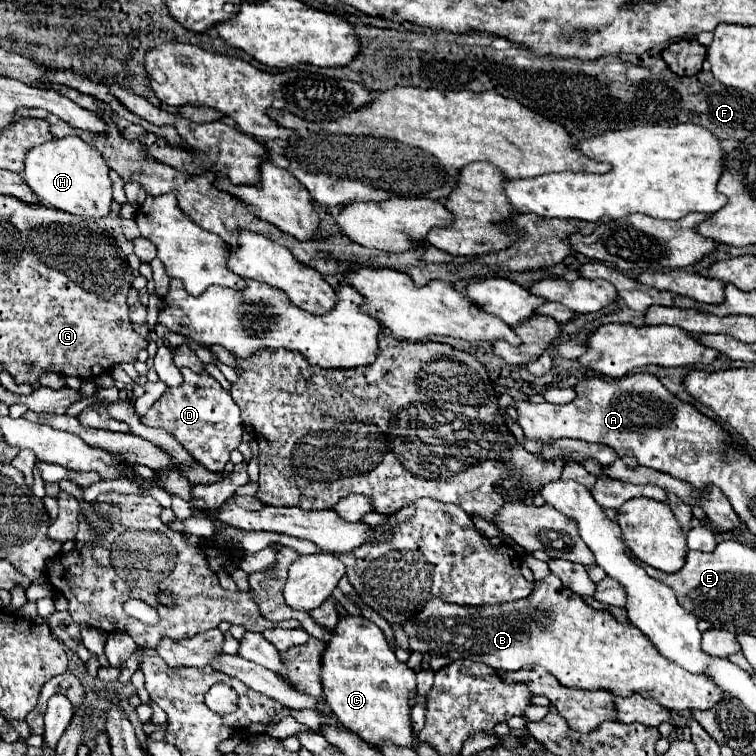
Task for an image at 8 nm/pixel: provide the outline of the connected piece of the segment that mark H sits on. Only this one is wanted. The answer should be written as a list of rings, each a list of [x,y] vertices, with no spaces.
[[[77,136],[51,140],[31,150],[27,154],[25,170],[21,176],[45,206],[53,206],[57,210],[85,218],[103,218],[111,214],[113,184],[109,178],[109,166],[103,162],[103,156],[95,148]]]

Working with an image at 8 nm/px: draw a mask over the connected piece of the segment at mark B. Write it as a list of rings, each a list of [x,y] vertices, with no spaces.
[[[549,574],[547,578],[535,582],[535,590],[531,592],[529,598],[523,598],[523,600],[515,600],[515,602],[505,602],[505,604],[485,604],[485,606],[459,606],[459,604],[447,604],[439,598],[433,598],[431,602],[427,602],[427,606],[411,620],[411,650],[415,652],[421,652],[421,654],[431,654],[431,656],[449,656],[451,660],[459,660],[459,658],[471,658],[475,662],[483,662],[495,670],[519,670],[521,666],[545,666],[563,686],[567,688],[579,688],[579,690],[607,690],[607,692],[613,692],[613,694],[619,694],[619,696],[631,696],[631,694],[641,694],[643,698],[647,700],[655,700],[659,702],[661,706],[669,708],[669,710],[677,710],[677,712],[683,712],[683,710],[706,710],[713,708],[718,702],[724,699],[730,699],[731,696],[721,690],[713,683],[711,678],[707,678],[705,674],[691,674],[687,670],[683,670],[681,666],[675,666],[673,662],[667,662],[661,654],[655,654],[655,648],[647,642],[647,638],[643,638],[643,634],[639,634],[639,630],[635,630],[633,624],[629,622],[619,622],[613,614],[609,612],[597,612],[593,610],[591,606],[587,606],[581,596],[577,596],[575,592],[567,590],[559,578],[555,578],[555,574]]]

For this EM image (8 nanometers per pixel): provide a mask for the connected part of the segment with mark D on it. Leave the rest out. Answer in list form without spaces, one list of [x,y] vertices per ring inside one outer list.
[[[185,368],[181,374],[185,382],[177,388],[167,388],[141,418],[141,422],[151,428],[165,428],[199,464],[211,472],[223,472],[225,464],[229,462],[229,454],[241,444],[243,424],[239,418],[239,406],[235,406],[231,394],[225,392],[213,376],[197,374]]]

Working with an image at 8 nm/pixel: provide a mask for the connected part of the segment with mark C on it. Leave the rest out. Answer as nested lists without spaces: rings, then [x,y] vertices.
[[[339,614],[339,624],[325,644],[321,682],[331,712],[367,744],[379,746],[383,740],[391,740],[399,746],[415,748],[409,708],[409,694],[415,690],[415,672],[395,658],[377,624],[365,620],[361,614]]]

